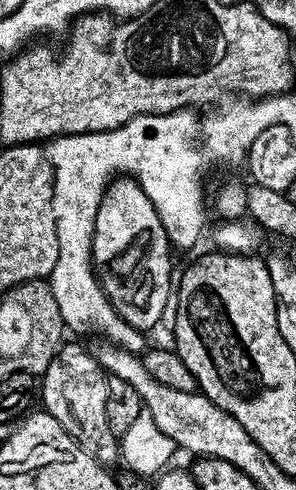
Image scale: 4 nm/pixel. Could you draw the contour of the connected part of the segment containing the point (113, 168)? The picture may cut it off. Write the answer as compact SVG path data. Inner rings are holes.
M184 109L166 115L138 115L120 127L110 131L79 132L77 136L58 136L51 141L50 159L56 173L54 182L54 214L56 215L56 233L58 234L58 262L54 262L54 270L50 277L50 287L54 294L54 302L58 302L58 310L64 319L65 329L76 332L97 332L107 343L116 344L128 352L143 353L145 333L139 328L131 328L114 310L112 301L108 299L100 281L90 267L92 258L92 231L96 228L96 215L100 209L100 200L106 191L110 177L125 174L135 178L142 186L143 192L150 198L159 220L166 230L168 241L175 249L188 250L194 247L204 228L204 206L202 204L203 168L196 164L196 150L190 142L194 142L192 120L184 116Z

